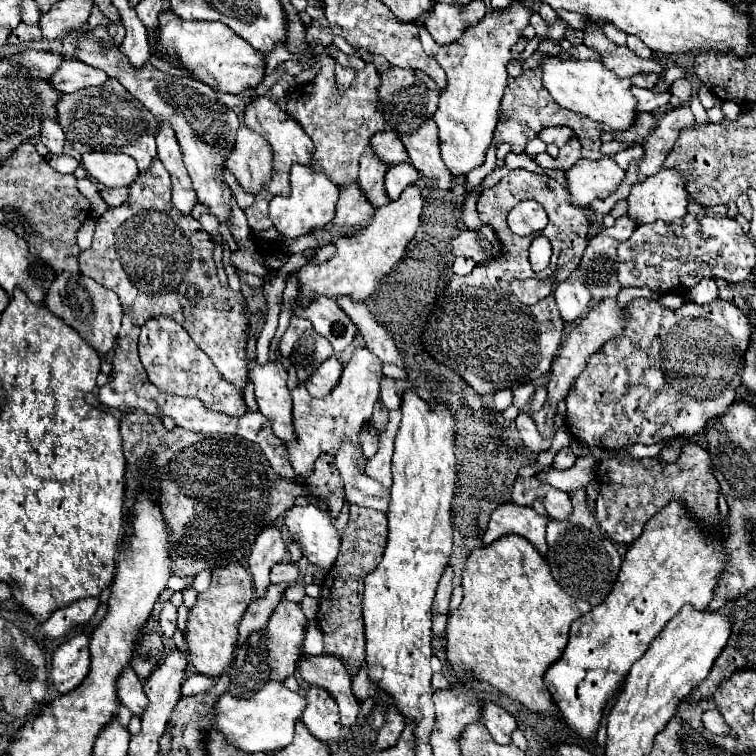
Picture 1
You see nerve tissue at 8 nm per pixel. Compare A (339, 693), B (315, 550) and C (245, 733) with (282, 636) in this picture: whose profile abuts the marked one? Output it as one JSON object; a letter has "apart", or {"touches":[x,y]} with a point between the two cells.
{"A":{"touches":[298,662]},"B":"apart","C":{"touches":[276,680]}}

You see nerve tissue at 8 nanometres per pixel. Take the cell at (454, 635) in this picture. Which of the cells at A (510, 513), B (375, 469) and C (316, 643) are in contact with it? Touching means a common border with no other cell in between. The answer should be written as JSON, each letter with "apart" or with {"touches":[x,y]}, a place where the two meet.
{"A":{"touches":[522,537]},"B":"apart","C":"apart"}

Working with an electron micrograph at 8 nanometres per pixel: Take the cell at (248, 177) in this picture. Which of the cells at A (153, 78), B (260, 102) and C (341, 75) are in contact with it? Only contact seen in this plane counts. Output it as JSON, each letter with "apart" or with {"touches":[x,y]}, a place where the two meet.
{"A":{"touches":[233,145]},"B":{"touches":[270,147]},"C":"apart"}

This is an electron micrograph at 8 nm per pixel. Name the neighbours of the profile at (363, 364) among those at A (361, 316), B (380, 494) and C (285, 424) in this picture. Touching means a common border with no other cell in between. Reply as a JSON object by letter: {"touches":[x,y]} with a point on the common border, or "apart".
{"A":{"touches":[372,353]},"B":{"touches":[349,440]},"C":{"touches":[291,418]}}

